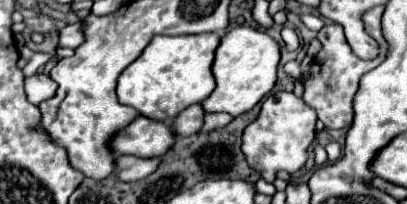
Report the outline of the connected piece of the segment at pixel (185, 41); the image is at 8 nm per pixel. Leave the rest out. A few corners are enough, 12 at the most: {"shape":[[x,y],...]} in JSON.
{"shape":[[216,33],[152,37],[118,101],[172,121],[214,91]]}

